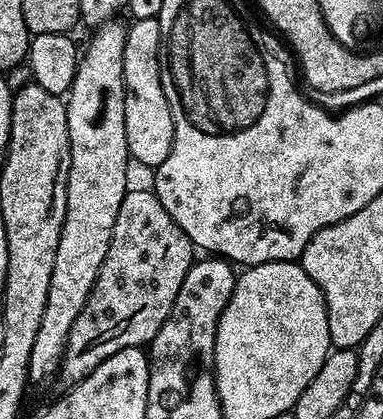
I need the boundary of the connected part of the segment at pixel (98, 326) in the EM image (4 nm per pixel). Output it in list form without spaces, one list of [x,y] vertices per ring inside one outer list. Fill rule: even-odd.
[[[128,190],[121,201],[121,209],[117,209],[117,221],[113,221],[113,237],[109,241],[109,253],[105,253],[105,261],[101,261],[101,269],[97,273],[97,281],[81,309],[77,313],[77,321],[73,321],[73,329],[69,329],[67,344],[63,350],[63,361],[59,365],[58,378],[64,379],[67,385],[80,383],[101,361],[113,357],[126,347],[143,347],[150,344],[151,338],[161,329],[161,325],[169,317],[173,309],[173,301],[177,301],[177,293],[181,289],[181,281],[185,281],[185,273],[189,273],[193,262],[193,244],[189,237],[165,213],[165,205],[161,205],[154,190]]]

